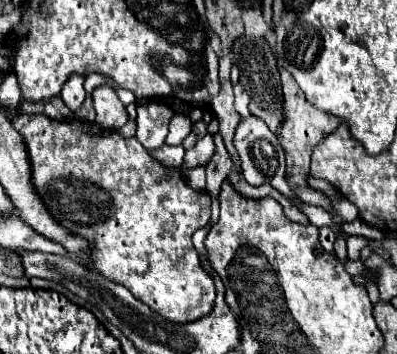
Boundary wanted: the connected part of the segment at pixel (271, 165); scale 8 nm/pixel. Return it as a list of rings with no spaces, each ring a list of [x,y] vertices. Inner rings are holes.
[[[247,117],[239,123],[237,131],[235,131],[235,149],[241,157],[241,169],[243,169],[243,177],[247,179],[249,185],[263,185],[269,183],[273,185],[279,193],[283,193],[285,197],[297,199],[295,193],[291,191],[291,187],[285,181],[285,151],[279,143],[279,137],[273,135],[273,131],[259,119],[259,117]],[[275,155],[275,157],[273,157]]]

